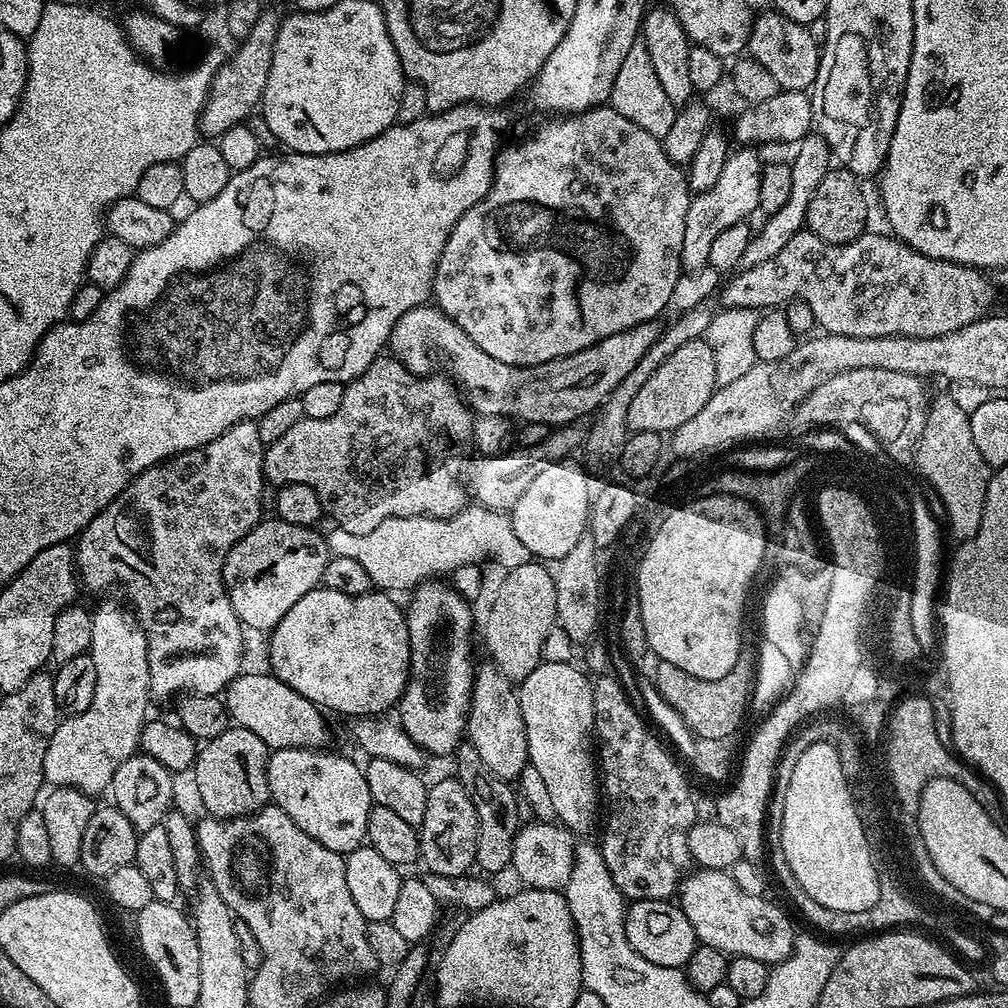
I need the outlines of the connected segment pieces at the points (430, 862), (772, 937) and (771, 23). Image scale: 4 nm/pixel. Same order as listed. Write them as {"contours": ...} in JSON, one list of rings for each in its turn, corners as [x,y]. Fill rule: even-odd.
{"contours":[[[[448,774],[445,780],[440,780],[429,787],[426,798],[426,818],[422,818],[420,827],[420,860],[428,872],[444,876],[462,876],[473,871],[476,863],[476,847],[478,846],[478,814],[474,810],[472,796],[466,794],[466,786]]],[[[701,867],[689,871],[678,890],[678,907],[690,918],[697,941],[722,950],[729,958],[758,958],[758,962],[775,966],[788,957],[796,944],[798,932],[792,929],[787,914],[764,896],[744,893],[727,871]]],[[[767,10],[755,17],[752,22],[752,33],[748,39],[746,49],[751,59],[757,60],[766,71],[778,82],[778,86],[785,92],[802,92],[811,89],[816,81],[818,66],[820,65],[821,45],[811,36],[805,25],[786,18],[775,10]]]]}

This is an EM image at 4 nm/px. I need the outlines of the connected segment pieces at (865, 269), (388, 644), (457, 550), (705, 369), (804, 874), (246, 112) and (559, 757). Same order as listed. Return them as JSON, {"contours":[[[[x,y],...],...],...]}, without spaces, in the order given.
{"contours":[[[[801,230],[790,238],[790,242],[774,258],[750,269],[737,271],[731,277],[733,280],[718,292],[720,303],[724,308],[772,310],[787,304],[789,300],[801,300],[810,306],[810,310],[814,310],[816,323],[825,333],[850,338],[938,338],[942,334],[962,330],[962,326],[970,326],[970,322],[989,315],[991,308],[988,307],[996,292],[992,289],[993,281],[988,281],[981,269],[949,260],[932,260],[908,244],[901,244],[891,235],[883,236],[880,232],[872,231],[865,231],[854,242],[827,244],[814,233]]],[[[323,586],[312,588],[306,594],[302,594],[302,598],[298,598],[298,602],[294,602],[294,606],[290,606],[290,610],[286,610],[286,614],[276,623],[275,628],[271,629],[270,636],[272,641],[268,644],[268,660],[272,663],[270,667],[271,675],[277,676],[282,682],[286,682],[298,694],[302,694],[302,698],[306,698],[310,702],[314,702],[322,710],[329,713],[341,712],[347,718],[359,718],[362,716],[380,716],[387,708],[395,709],[400,702],[400,695],[404,693],[404,687],[408,681],[408,671],[410,670],[410,634],[408,633],[408,618],[403,607],[400,608],[392,600],[391,595],[385,594],[380,590],[373,590],[362,594],[361,596],[351,596],[350,594],[338,594],[338,590],[330,590]]],[[[465,506],[461,512],[446,520],[433,516],[386,518],[374,526],[370,534],[350,534],[337,527],[331,531],[326,536],[329,553],[359,562],[366,574],[370,574],[377,589],[392,594],[407,593],[426,580],[452,573],[458,566],[483,561],[483,556],[497,560],[504,570],[517,568],[532,560],[524,543],[518,542],[518,534],[514,534],[511,515],[507,511],[479,506]]],[[[704,338],[678,346],[650,378],[634,394],[634,402],[628,407],[628,426],[632,432],[658,432],[670,434],[682,422],[690,422],[706,402],[710,402],[718,385],[715,378],[714,353]]],[[[817,742],[809,746],[798,758],[794,774],[790,774],[790,787],[782,810],[780,837],[782,854],[788,869],[794,874],[798,886],[826,910],[867,912],[878,902],[880,872],[872,861],[869,833],[860,820],[861,809],[852,801],[852,788],[844,779],[839,750],[832,742]]],[[[265,7],[249,36],[235,45],[236,53],[229,60],[225,59],[212,75],[208,97],[200,111],[200,131],[205,137],[218,138],[230,130],[230,126],[245,123],[261,107],[266,78],[270,78],[270,66],[274,62],[274,46],[281,19],[282,12]]],[[[544,660],[519,683],[517,689],[526,726],[530,766],[538,770],[549,791],[557,821],[574,834],[592,829],[600,816],[600,780],[594,753],[593,683],[581,670],[570,662]]]]}

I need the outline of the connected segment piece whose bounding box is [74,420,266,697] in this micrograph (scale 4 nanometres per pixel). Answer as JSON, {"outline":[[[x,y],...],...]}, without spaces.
{"outline":[[[239,420],[234,426],[230,426],[218,438],[206,442],[189,452],[180,452],[162,464],[156,464],[147,468],[141,476],[137,476],[132,483],[126,485],[122,494],[114,498],[100,511],[92,521],[84,528],[78,537],[78,543],[74,548],[76,557],[76,570],[78,580],[92,592],[104,592],[107,588],[120,587],[124,591],[123,599],[130,605],[131,611],[140,624],[140,629],[146,634],[148,643],[148,661],[150,662],[150,692],[153,697],[172,696],[177,694],[202,694],[203,696],[220,696],[228,685],[241,675],[244,664],[244,635],[246,629],[241,624],[238,614],[228,597],[228,591],[224,585],[224,563],[230,554],[230,550],[255,524],[260,523],[260,495],[266,489],[264,478],[264,450],[262,438],[258,438],[258,426],[256,420]]]}

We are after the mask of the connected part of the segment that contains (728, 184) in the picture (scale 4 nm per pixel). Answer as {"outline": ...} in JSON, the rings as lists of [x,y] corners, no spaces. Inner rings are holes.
{"outline":[[[740,146],[729,155],[726,166],[722,166],[722,174],[718,182],[708,192],[693,195],[690,206],[686,210],[686,234],[682,237],[682,254],[680,267],[685,273],[696,272],[708,268],[710,258],[710,242],[722,234],[722,230],[735,224],[743,223],[748,215],[759,209],[758,190],[760,189],[760,169],[762,159],[755,147]]]}

